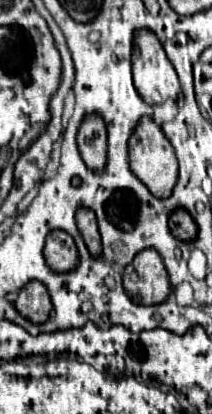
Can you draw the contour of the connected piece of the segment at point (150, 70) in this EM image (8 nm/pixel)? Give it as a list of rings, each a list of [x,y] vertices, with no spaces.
[[[149,30],[137,32],[135,38],[133,82],[139,96],[151,106],[165,100],[179,100],[181,96],[177,72],[165,56],[161,42]]]

